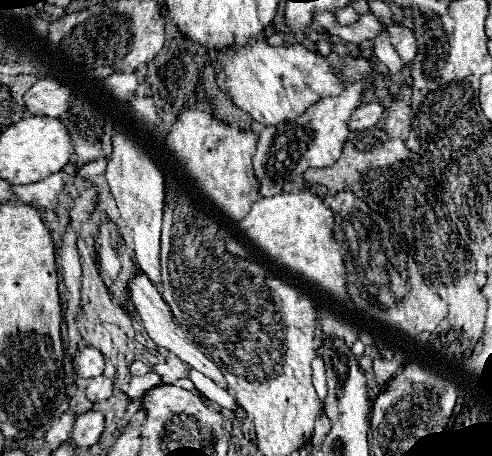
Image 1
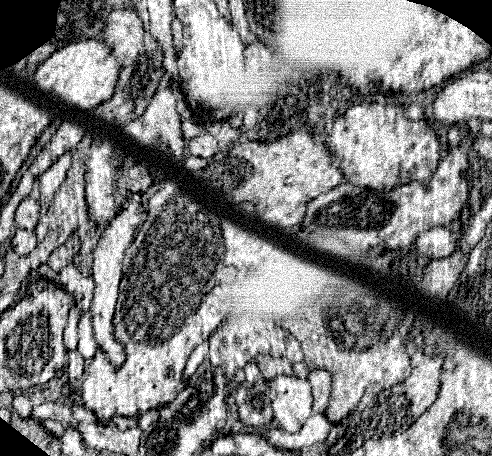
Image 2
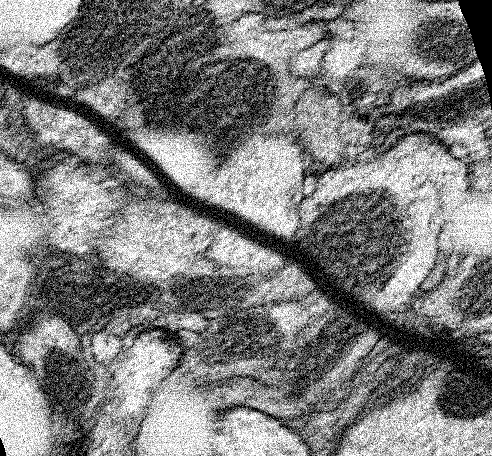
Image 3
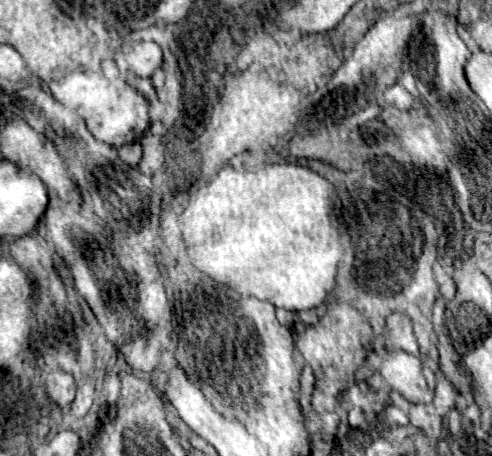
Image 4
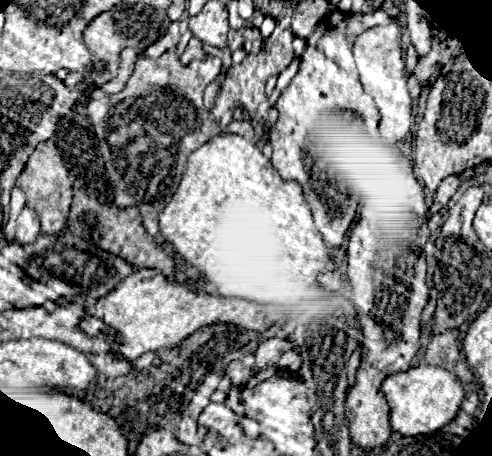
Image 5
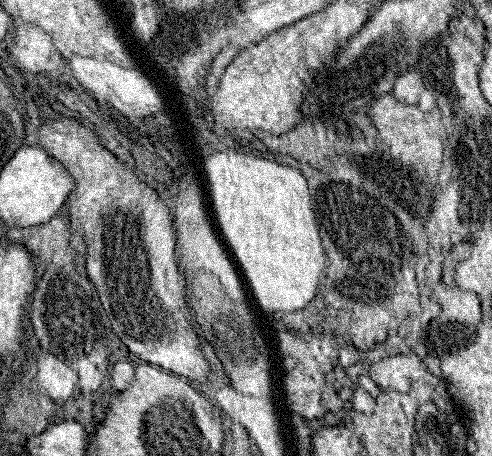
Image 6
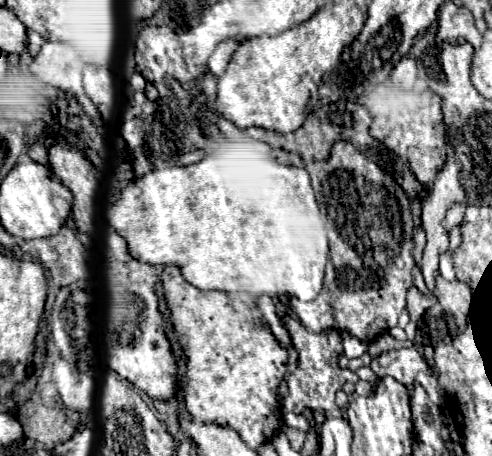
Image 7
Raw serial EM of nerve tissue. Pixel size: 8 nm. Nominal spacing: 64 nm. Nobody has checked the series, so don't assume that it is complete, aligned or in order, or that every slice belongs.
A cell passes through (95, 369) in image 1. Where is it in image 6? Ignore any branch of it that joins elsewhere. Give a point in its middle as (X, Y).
(62, 383)

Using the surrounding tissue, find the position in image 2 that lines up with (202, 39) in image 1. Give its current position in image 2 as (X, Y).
(343, 78)

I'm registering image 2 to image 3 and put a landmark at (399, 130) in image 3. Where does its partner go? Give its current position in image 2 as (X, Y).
(188, 393)

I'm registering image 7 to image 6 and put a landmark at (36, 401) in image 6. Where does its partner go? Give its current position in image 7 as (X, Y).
(60, 410)

